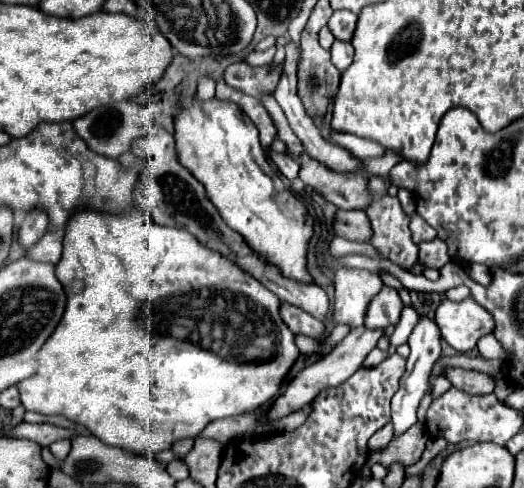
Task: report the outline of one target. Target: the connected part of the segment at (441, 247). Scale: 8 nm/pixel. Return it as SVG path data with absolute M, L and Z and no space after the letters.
M436 237L432 241L424 241L418 244L419 261L425 267L435 267L441 269L445 263L449 263L449 255L447 255L447 244Z

